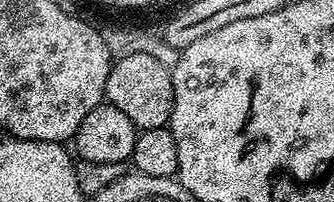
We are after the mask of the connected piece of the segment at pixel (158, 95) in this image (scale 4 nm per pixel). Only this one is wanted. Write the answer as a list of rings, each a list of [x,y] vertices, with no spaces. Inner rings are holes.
[[[131,52],[116,59],[109,70],[109,78],[105,82],[106,103],[117,106],[129,122],[133,122],[136,130],[153,130],[165,128],[171,123],[173,110],[173,78],[171,68],[157,62],[157,58],[148,55],[134,55]]]

